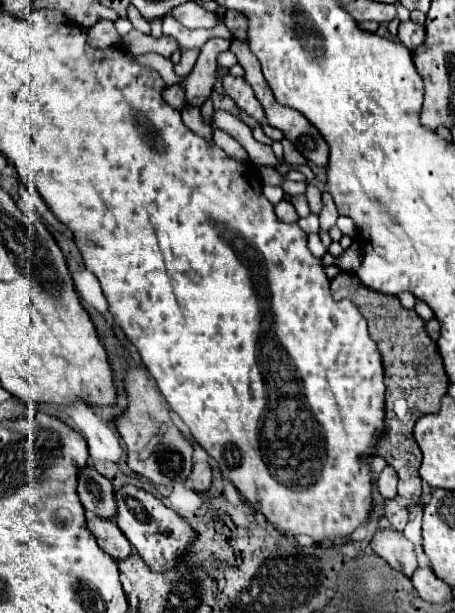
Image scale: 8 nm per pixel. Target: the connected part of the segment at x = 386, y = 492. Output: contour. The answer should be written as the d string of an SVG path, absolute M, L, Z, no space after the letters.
M387 466L381 474L379 474L379 492L383 498L395 498L397 496L397 474L395 470L391 470L391 466Z

